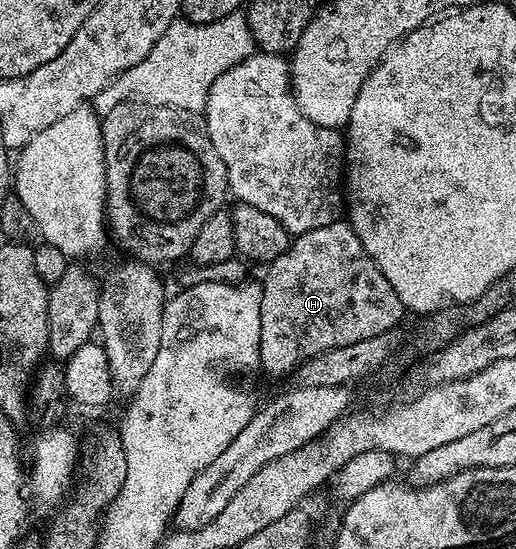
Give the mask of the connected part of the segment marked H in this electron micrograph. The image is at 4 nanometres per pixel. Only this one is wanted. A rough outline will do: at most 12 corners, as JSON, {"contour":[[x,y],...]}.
{"contour":[[347,221],[267,264],[258,367],[291,376],[406,312]]}

